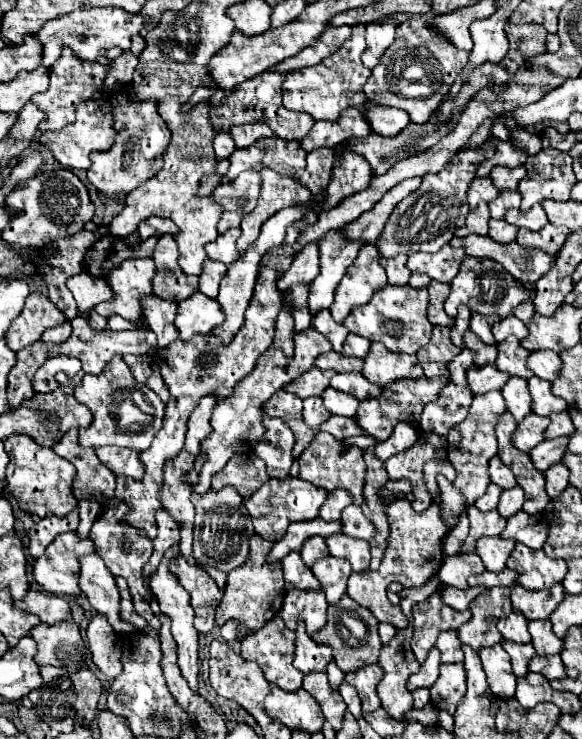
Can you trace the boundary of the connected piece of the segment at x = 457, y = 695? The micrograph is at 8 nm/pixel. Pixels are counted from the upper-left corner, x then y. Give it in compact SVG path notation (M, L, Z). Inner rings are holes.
M461 663L441 665L441 675L431 687L431 703L437 709L455 713L457 703L465 695L465 669Z

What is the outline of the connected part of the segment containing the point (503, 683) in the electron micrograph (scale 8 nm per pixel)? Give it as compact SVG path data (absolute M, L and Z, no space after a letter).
M501 643L493 647L479 649L479 657L483 663L483 671L487 673L487 683L497 697L513 697L515 693L515 673L509 665L509 655L501 647Z

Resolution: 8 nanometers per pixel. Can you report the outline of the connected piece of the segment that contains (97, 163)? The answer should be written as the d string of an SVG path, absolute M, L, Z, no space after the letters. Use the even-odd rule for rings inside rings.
M123 85L119 91L113 91L109 95L109 103L117 137L109 151L91 153L87 179L105 195L115 197L121 193L131 193L133 189L137 189L137 185L141 185L141 181L147 181L161 169L161 155L169 145L169 129L163 117L157 113L157 101L137 99L131 85Z

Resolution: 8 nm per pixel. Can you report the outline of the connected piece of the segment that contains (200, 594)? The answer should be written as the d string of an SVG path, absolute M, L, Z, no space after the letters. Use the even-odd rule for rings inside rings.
M177 555L177 559L173 559L169 571L191 595L191 607L195 609L195 629L199 633L209 633L213 629L215 609L223 597L223 591L205 569L189 565L183 555Z

